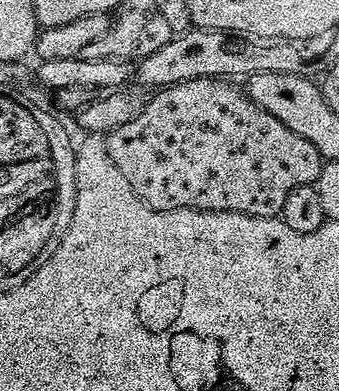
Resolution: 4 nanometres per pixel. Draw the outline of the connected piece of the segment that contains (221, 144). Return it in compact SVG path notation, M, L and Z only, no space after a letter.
M213 79L213 85L219 85L219 89L213 91L213 87L207 85L203 91L203 103L199 103L201 101L201 87L199 87L199 81L193 81L195 97L193 97L191 105L187 101L187 84L185 83L176 83L174 87L158 90L154 94L157 96L150 101L146 111L144 108L136 119L123 125L117 131L109 132L107 136L109 156L114 159L119 170L127 177L127 181L133 186L133 192L155 211L230 211L231 213L263 217L264 219L278 218L283 205L287 205L287 197L291 197L291 193L295 193L295 189L311 187L316 184L323 166L319 149L315 149L315 145L311 145L311 141L299 137L299 133L291 133L291 129L287 129L287 125L283 125L283 121L272 119L266 111L256 107L242 88L240 91L239 88L233 87L237 85L223 79Z

